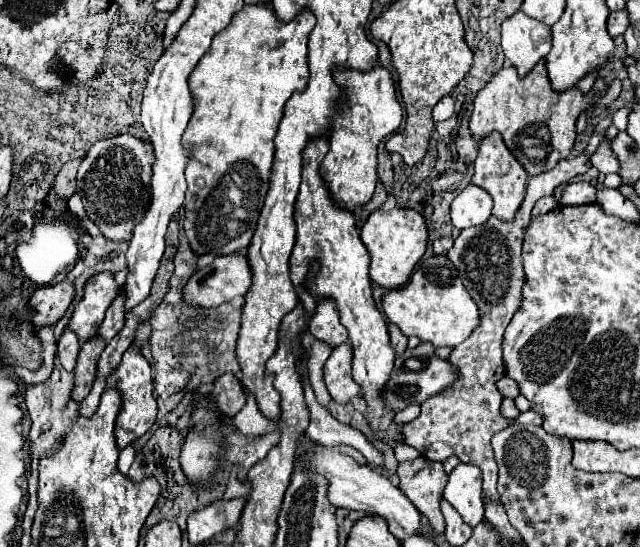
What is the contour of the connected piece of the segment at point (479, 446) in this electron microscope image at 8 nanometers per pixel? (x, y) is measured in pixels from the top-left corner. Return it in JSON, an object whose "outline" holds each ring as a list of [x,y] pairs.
{"outline":[[[582,153],[572,159],[562,159],[554,169],[546,173],[530,177],[526,199],[522,207],[518,209],[512,223],[504,223],[504,221],[498,221],[496,217],[490,217],[482,225],[464,229],[456,237],[454,247],[448,251],[448,259],[454,263],[454,267],[458,267],[462,283],[466,285],[472,299],[478,303],[482,323],[464,343],[454,347],[448,359],[454,367],[458,367],[460,377],[442,393],[422,403],[420,415],[412,423],[404,425],[404,437],[410,447],[418,449],[420,455],[430,461],[442,463],[450,455],[456,455],[462,463],[476,465],[482,471],[482,501],[490,499],[490,501],[500,503],[498,491],[496,491],[498,467],[494,461],[490,439],[496,431],[510,425],[510,421],[504,419],[500,413],[502,395],[496,387],[496,381],[504,377],[502,335],[512,315],[522,303],[520,293],[524,285],[524,267],[522,267],[524,229],[532,219],[534,203],[542,195],[552,195],[558,185],[566,183],[568,179],[574,179],[576,175],[586,173],[590,167],[592,165],[590,165],[588,155]]]}

